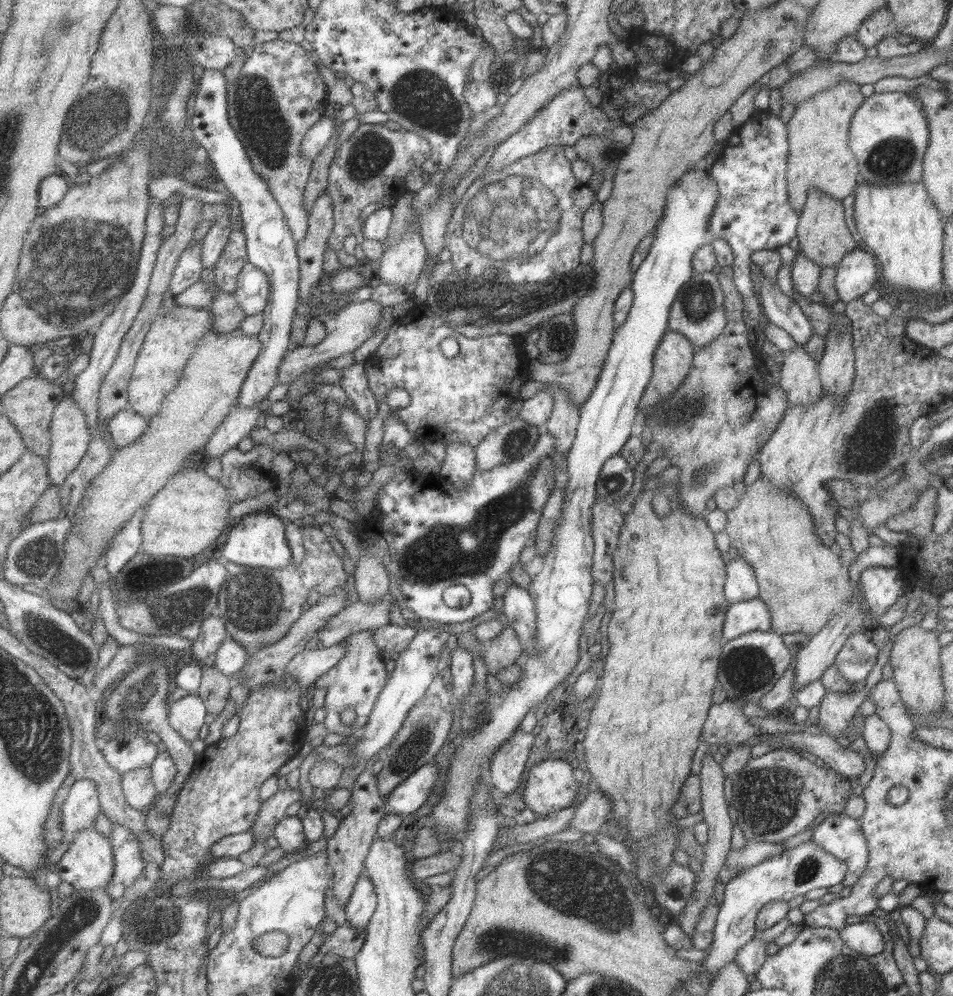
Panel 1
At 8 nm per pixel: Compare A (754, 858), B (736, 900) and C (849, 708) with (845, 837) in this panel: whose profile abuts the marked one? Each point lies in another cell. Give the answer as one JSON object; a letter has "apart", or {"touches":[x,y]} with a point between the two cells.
{"A":"apart","B":{"touches":[832,856]},"C":"apart"}

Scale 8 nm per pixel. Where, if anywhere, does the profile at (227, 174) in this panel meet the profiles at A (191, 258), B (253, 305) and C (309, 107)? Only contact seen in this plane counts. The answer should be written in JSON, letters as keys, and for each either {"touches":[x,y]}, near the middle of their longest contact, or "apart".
{"A":"apart","B":{"touches":[269,280]},"C":{"touches":[256,170]}}

